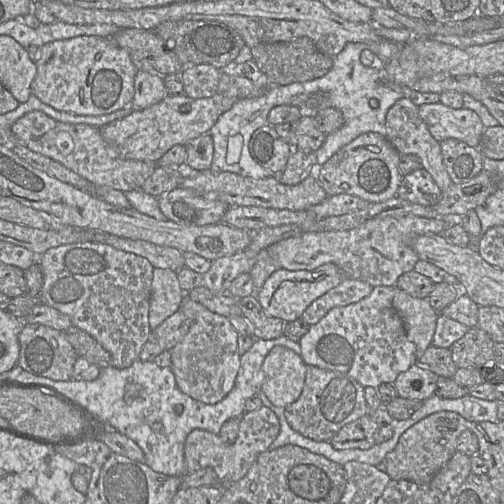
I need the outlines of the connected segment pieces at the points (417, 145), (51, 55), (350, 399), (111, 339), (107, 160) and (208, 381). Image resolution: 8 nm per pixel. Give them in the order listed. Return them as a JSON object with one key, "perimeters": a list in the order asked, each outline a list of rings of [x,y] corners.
{"perimeters":[[[[406,95],[395,102],[386,114],[386,138],[399,154],[413,154],[420,160],[421,167],[433,178],[441,192],[446,191],[452,181],[445,169],[442,160],[440,142],[430,134],[426,124],[418,114],[418,107]]],[[[78,36],[42,46],[32,95],[52,108],[82,116],[102,116],[130,106],[137,68],[128,51],[111,38]]],[[[307,365],[303,390],[299,398],[284,408],[291,428],[315,441],[330,441],[346,424],[370,414],[364,388],[349,375]]],[[[82,242],[50,248],[39,256],[38,262],[43,275],[43,287],[39,303],[55,308],[67,315],[71,319],[74,327],[87,332],[97,340],[97,342],[110,353],[112,366],[124,369],[131,366],[135,360],[139,359],[140,352],[152,332],[149,326],[149,308],[154,267],[148,260],[133,253],[117,250],[109,245],[97,242]]],[[[37,110],[19,118],[11,132],[18,144],[60,163],[93,186],[107,186],[122,192],[139,189],[158,166],[154,162],[121,158],[118,150],[104,141],[100,129],[87,124],[58,122]]],[[[187,293],[180,308],[191,321],[191,326],[181,342],[170,350],[171,369],[179,389],[193,399],[206,403],[220,402],[234,387],[240,368],[238,332],[225,316],[211,312],[199,302],[191,300]]]]}

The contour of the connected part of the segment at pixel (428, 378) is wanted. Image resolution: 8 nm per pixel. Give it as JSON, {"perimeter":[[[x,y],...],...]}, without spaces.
{"perimeter":[[[419,363],[400,373],[394,381],[397,396],[425,401],[435,394],[438,375]]]}

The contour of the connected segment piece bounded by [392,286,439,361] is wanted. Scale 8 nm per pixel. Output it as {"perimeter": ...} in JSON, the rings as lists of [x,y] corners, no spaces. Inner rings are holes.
{"perimeter":[[[396,286],[393,307],[401,317],[408,339],[416,346],[417,361],[432,346],[437,313],[427,298],[414,298]]]}

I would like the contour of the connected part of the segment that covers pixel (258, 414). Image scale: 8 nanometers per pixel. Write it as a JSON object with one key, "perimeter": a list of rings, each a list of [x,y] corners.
{"perimeter":[[[266,406],[241,416],[238,436],[233,444],[226,444],[219,434],[202,429],[191,431],[184,445],[185,473],[191,473],[205,467],[214,469],[219,483],[235,483],[243,478],[257,457],[270,449],[280,431],[280,422],[276,414]]]}

